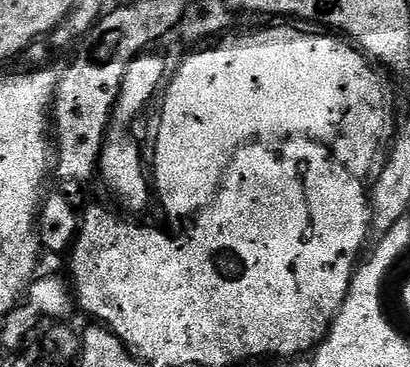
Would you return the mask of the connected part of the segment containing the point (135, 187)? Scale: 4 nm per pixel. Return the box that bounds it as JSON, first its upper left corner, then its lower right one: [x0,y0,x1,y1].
[98,54,168,213]

